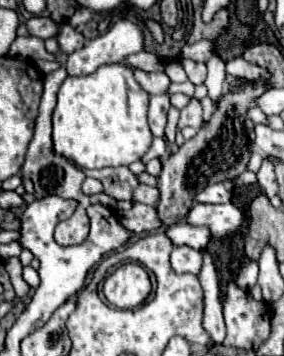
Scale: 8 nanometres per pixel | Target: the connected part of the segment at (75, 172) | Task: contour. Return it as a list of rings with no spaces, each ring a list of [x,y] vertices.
[[[60,67],[56,71],[52,71],[50,75],[44,77],[44,95],[42,95],[42,103],[40,103],[40,115],[38,115],[38,121],[36,121],[36,131],[34,131],[34,137],[32,137],[32,143],[30,143],[30,149],[26,153],[26,163],[22,165],[22,173],[26,177],[32,179],[34,183],[34,193],[36,197],[48,197],[48,195],[58,195],[62,199],[74,199],[74,201],[82,201],[82,203],[92,203],[88,195],[82,193],[80,185],[84,181],[84,173],[74,165],[70,163],[66,157],[62,155],[56,155],[52,151],[52,123],[50,123],[50,117],[52,117],[52,111],[56,107],[56,93],[58,93],[58,87],[62,85],[62,81],[66,79],[66,69]]]

